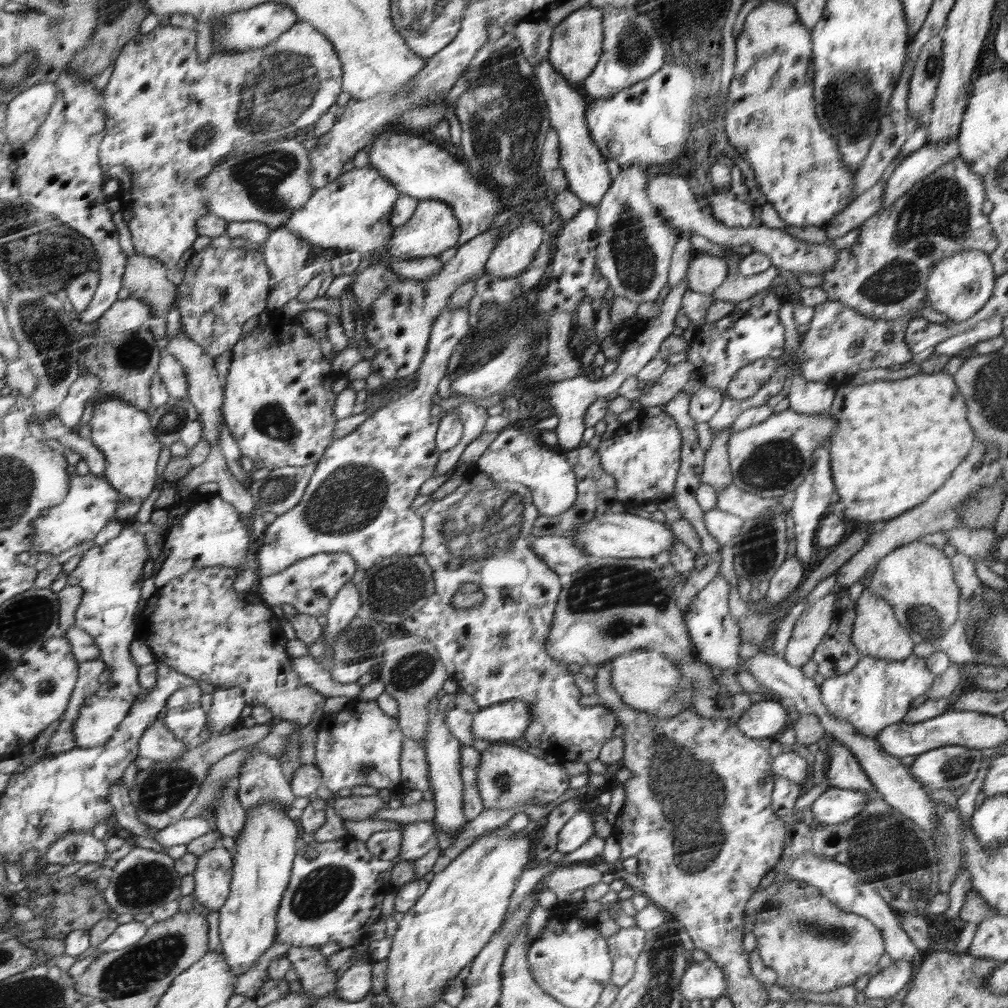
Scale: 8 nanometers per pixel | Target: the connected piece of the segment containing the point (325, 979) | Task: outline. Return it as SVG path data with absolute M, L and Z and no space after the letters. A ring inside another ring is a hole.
M307 946L290 947L286 955L309 996L326 997L336 992L337 970L328 968L327 957L318 950Z

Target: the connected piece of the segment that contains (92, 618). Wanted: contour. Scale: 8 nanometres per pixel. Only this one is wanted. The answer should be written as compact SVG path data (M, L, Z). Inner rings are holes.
M123 522L122 532L103 546L89 550L79 568L68 577L67 585L81 586L85 590L85 599L77 612L77 626L96 637L103 651L102 660L108 668L115 670L114 676L82 706L82 716L74 728L78 747L92 748L108 743L131 714L144 689L140 684L141 668L134 662L130 646L140 632L136 618L146 584L146 564L150 560L152 552L148 548L148 536L136 532L134 522Z

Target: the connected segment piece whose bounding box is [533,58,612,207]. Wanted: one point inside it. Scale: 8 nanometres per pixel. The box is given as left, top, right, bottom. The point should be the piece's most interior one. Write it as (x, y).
(586, 169)

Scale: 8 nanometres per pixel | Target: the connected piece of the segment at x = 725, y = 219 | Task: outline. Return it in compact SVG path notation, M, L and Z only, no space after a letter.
M716 192L710 200L712 200L710 214L720 223L732 228L742 228L754 222L751 202L739 200L734 192Z

